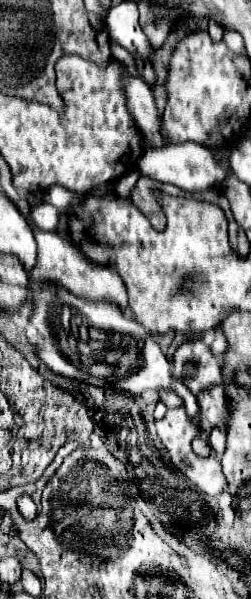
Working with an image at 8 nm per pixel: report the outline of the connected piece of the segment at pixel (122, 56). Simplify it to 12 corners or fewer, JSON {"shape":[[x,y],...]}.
{"shape":[[110,40],[111,57],[124,63],[131,75],[141,77],[132,54]]}

